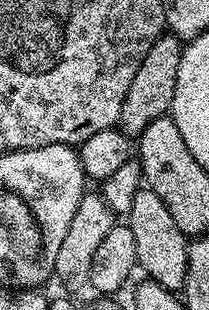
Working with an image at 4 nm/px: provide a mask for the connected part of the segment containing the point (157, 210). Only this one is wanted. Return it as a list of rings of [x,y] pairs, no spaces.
[[[143,187],[135,195],[135,203],[131,203],[131,211],[127,214],[127,224],[130,231],[135,235],[137,244],[137,263],[140,272],[145,272],[144,276],[148,280],[159,283],[167,291],[180,294],[187,283],[187,255],[189,254],[189,241],[185,233],[179,231],[179,226],[175,224],[175,219],[171,219],[171,211],[167,211],[167,203],[155,195],[147,187]]]

